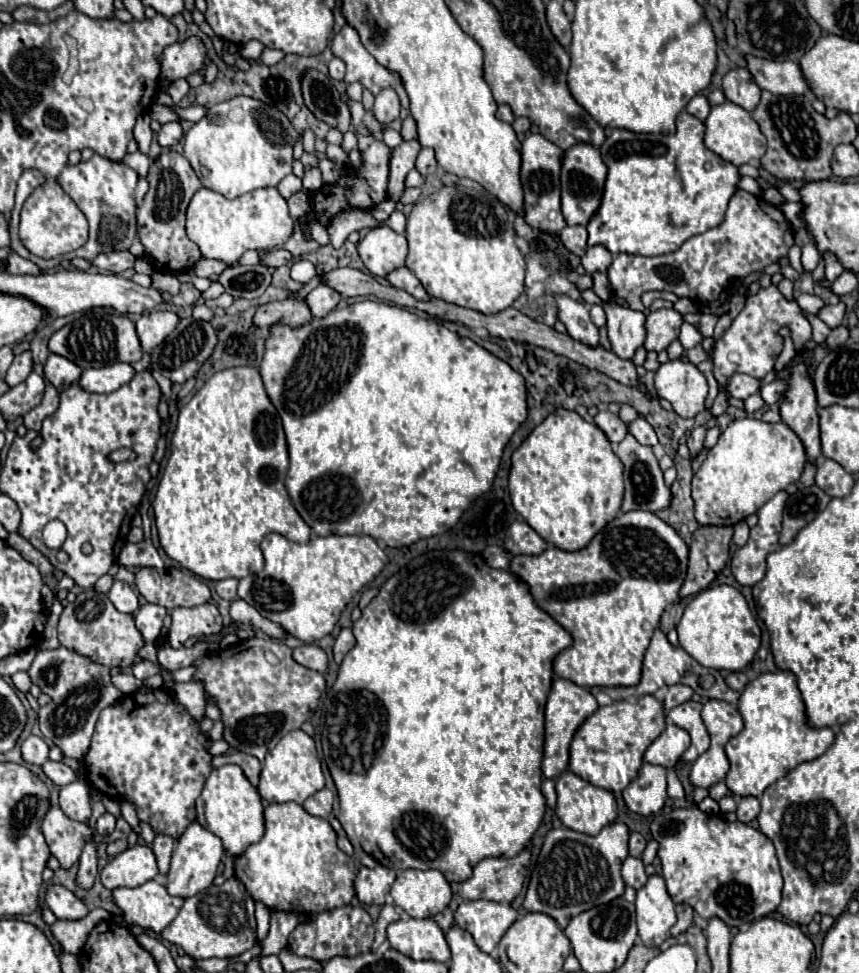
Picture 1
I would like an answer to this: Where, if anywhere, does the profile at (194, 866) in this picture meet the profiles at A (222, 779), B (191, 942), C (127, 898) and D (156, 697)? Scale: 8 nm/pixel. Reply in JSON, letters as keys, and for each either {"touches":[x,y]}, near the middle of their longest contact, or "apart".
{"A":{"touches":[214,835]},"B":{"touches":[198,892]},"C":{"touches":[173,895]},"D":{"touches":[184,830]}}

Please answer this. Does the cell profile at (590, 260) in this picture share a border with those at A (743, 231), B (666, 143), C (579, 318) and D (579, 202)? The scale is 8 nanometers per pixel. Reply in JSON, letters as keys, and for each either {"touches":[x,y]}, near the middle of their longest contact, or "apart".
{"A":{"touches":[610,262]},"B":{"touches":[602,246]},"C":"apart","D":"apart"}

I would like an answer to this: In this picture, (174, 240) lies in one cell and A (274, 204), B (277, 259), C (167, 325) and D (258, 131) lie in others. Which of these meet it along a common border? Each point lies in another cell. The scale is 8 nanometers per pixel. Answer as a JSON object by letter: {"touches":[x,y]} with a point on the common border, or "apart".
{"A":{"touches":[185,224]},"B":"apart","C":"apart","D":{"touches":[192,168]}}

